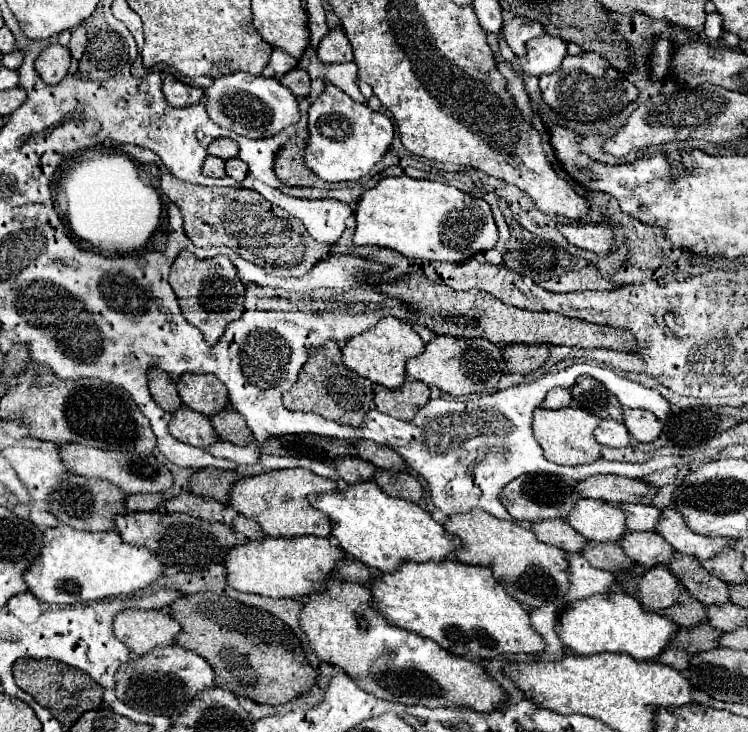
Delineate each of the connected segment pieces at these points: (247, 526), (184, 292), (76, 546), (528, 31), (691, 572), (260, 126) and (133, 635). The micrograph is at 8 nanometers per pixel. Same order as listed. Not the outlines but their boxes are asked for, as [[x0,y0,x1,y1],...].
[[232,514,264,540],[168,252,246,346],[24,526,162,604],[502,18,544,56],[670,554,730,604],[206,72,300,138],[114,608,180,654]]

